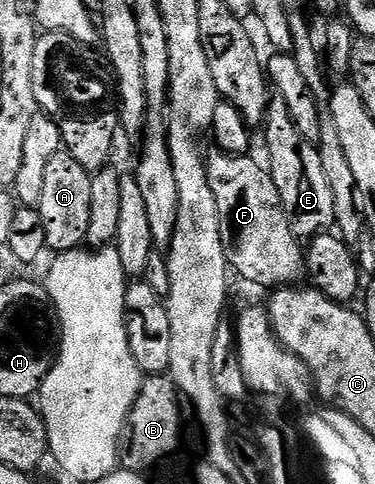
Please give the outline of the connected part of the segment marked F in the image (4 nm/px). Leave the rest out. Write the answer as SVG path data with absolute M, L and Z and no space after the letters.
M216 151L208 152L207 178L213 191L213 199L217 199L217 215L221 219L221 247L225 247L225 259L232 270L235 269L247 281L255 285L264 285L267 291L276 287L294 285L305 273L305 249L301 241L290 229L289 219L285 215L285 207L281 203L281 195L277 191L277 183L273 183L270 168L258 165L251 155L236 155Z

